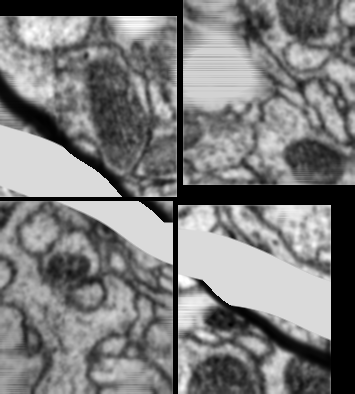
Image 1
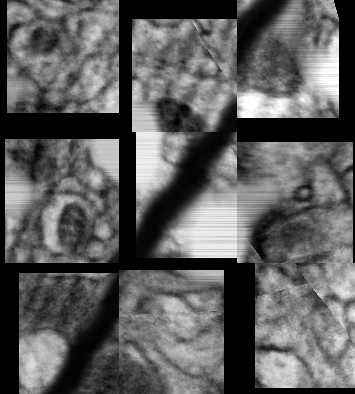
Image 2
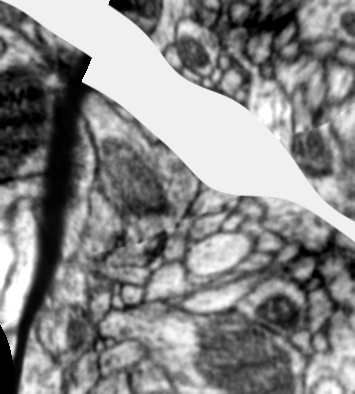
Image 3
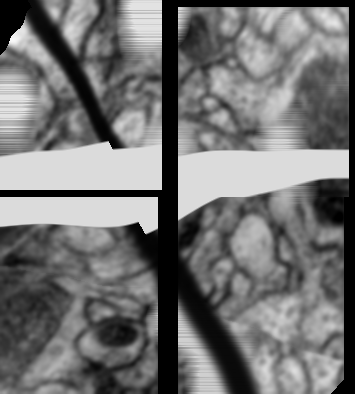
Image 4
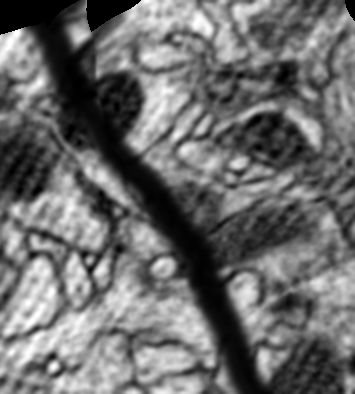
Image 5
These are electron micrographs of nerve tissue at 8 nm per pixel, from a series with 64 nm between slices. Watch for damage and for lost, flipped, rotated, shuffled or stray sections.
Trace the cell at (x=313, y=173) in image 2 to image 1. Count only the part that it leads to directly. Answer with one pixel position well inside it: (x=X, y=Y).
(x=105, y=371)

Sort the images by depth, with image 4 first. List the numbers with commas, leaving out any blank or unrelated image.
4, 3, 2, 5, 1

